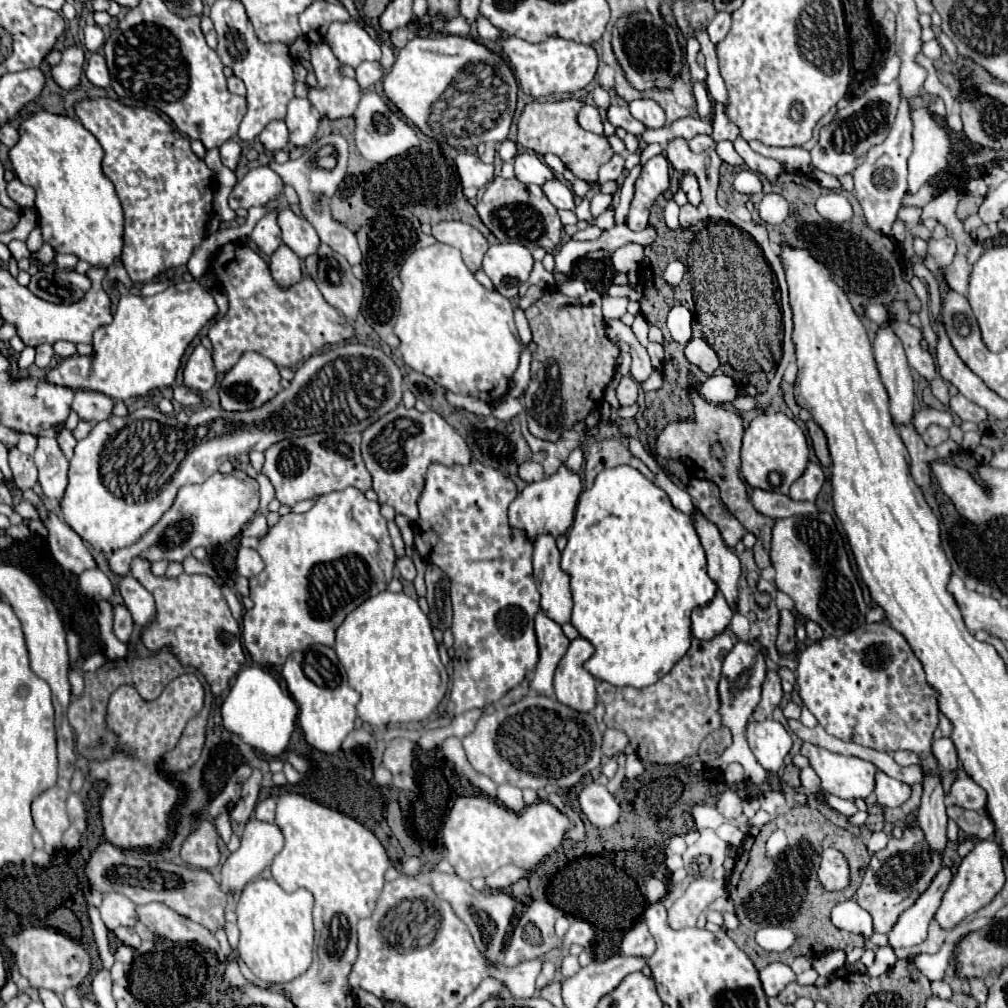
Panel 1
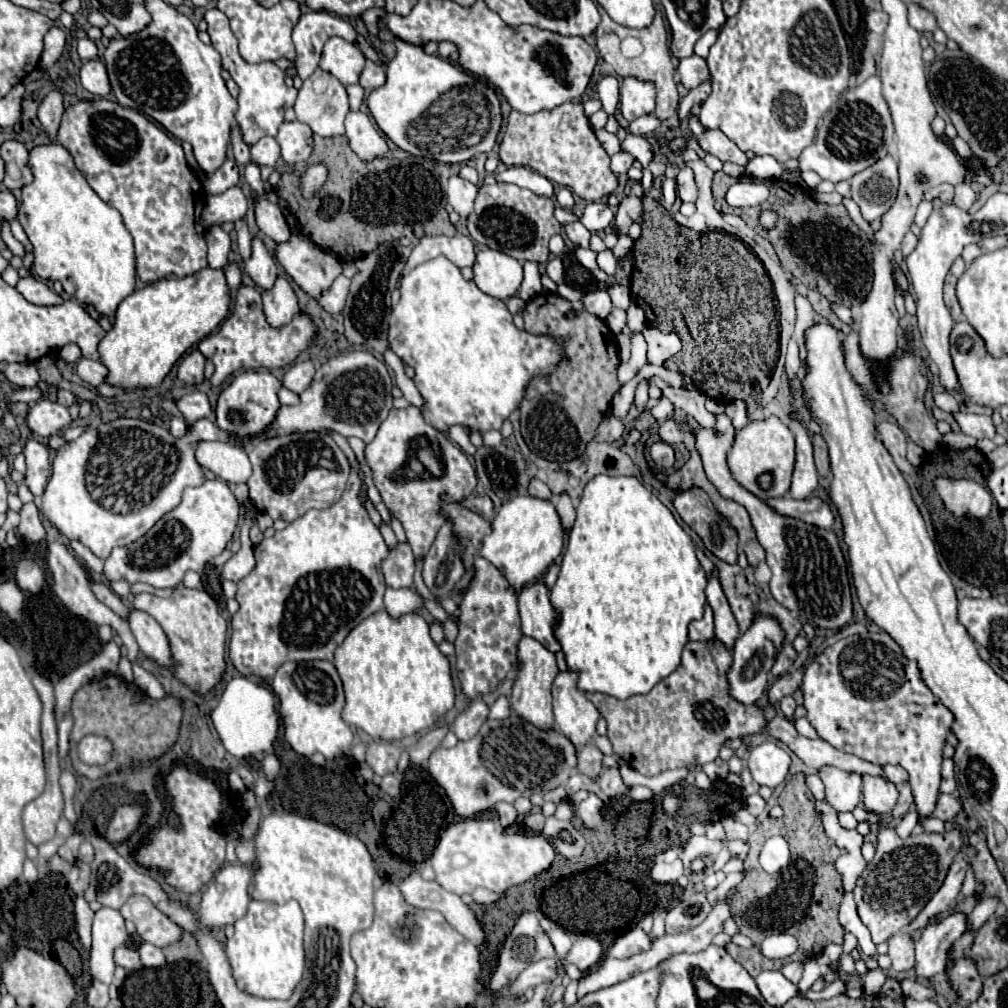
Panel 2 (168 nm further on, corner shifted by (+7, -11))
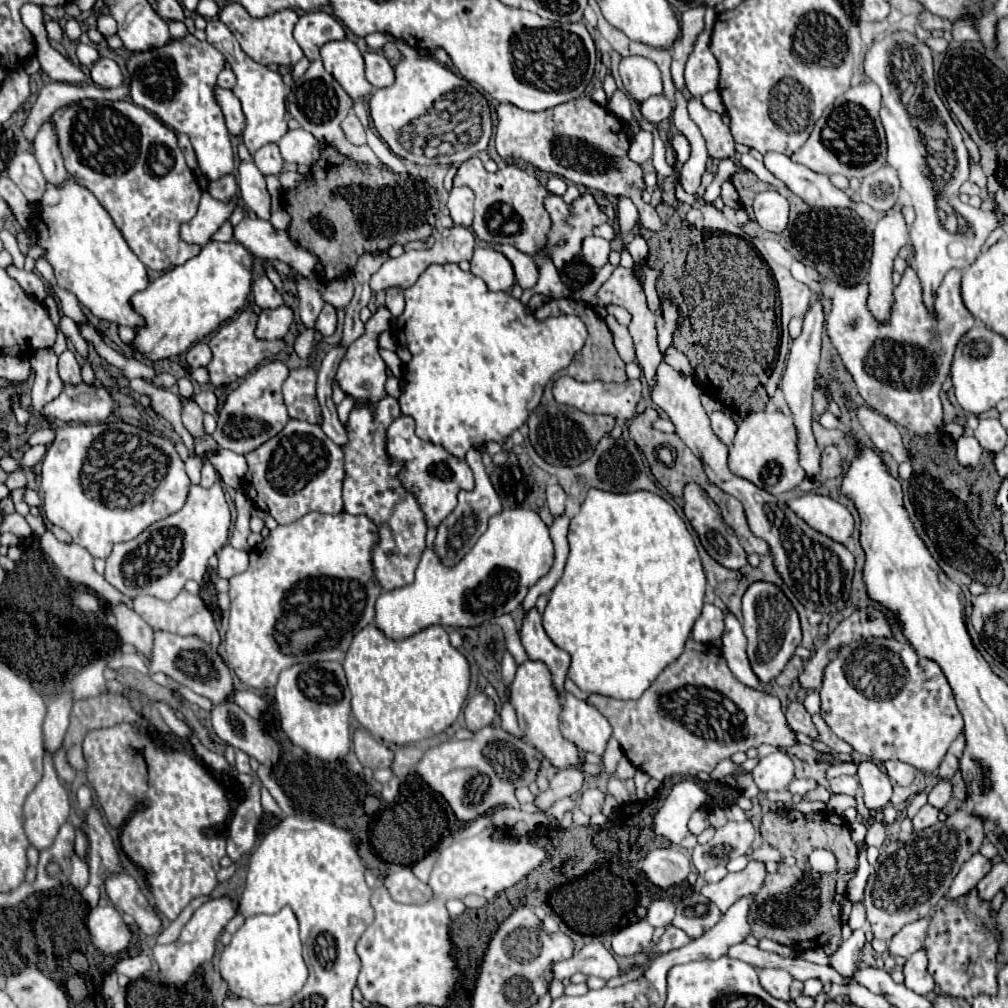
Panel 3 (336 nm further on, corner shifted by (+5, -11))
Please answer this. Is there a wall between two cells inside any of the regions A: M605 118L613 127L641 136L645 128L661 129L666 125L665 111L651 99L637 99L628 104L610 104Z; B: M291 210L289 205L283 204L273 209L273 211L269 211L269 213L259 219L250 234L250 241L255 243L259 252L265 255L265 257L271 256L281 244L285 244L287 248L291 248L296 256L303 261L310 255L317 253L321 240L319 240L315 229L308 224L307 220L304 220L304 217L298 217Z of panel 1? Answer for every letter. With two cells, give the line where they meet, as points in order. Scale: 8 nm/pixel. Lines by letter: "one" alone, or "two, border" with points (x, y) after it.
A: two, border (628, 104), (630, 113), (645, 127)
B: two, border (281, 206), (277, 221), (282, 243)

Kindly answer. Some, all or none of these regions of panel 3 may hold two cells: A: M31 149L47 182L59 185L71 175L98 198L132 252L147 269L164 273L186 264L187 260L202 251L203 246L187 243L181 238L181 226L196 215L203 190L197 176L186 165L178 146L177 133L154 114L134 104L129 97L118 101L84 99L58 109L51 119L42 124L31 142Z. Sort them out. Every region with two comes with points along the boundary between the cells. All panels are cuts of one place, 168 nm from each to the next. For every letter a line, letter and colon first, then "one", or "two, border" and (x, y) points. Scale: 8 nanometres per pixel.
A: two, border (51, 119), (58, 147), (68, 174)

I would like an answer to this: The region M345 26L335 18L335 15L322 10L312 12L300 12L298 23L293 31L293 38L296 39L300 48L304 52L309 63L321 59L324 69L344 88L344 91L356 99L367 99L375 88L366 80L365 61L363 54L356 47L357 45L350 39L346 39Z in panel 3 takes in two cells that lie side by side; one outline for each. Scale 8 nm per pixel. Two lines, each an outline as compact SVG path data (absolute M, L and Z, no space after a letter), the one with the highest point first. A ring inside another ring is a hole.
M322 10L300 12L298 23L293 31L296 39L309 63L321 59L320 48L326 42L346 39L345 26L335 15Z
M350 39L326 42L320 48L324 69L356 99L367 99L375 88L366 80L363 54Z

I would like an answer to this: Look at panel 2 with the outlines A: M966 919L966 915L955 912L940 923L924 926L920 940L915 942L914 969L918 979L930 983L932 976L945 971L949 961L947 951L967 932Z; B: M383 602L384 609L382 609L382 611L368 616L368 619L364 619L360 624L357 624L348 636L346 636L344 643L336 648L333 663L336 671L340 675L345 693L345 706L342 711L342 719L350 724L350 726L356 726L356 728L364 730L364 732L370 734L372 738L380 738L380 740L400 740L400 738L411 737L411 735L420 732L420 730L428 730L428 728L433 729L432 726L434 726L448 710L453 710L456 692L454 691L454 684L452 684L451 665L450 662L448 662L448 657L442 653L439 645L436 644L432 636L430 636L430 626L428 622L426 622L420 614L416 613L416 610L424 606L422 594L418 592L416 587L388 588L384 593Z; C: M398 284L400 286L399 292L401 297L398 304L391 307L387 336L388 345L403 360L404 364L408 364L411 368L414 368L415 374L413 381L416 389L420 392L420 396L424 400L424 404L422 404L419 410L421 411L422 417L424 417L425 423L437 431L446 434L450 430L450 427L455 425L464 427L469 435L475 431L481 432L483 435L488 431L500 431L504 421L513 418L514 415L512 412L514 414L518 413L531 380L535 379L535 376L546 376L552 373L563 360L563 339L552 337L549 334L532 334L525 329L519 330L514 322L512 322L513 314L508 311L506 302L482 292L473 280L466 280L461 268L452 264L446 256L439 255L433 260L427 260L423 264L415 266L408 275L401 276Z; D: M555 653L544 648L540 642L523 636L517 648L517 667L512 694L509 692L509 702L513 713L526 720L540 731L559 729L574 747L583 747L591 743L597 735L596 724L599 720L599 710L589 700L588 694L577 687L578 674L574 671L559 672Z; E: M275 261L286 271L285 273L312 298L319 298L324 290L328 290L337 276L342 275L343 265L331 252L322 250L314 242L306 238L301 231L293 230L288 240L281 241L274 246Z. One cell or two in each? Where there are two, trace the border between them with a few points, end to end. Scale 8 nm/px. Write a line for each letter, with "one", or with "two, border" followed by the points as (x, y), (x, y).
A: one
B: two, border (385, 608), (385, 611), (394, 618), (398, 618), (406, 613), (415, 613)
C: one
D: two, border (559, 672), (555, 676), (550, 688), (552, 713), (557, 728)
E: one

